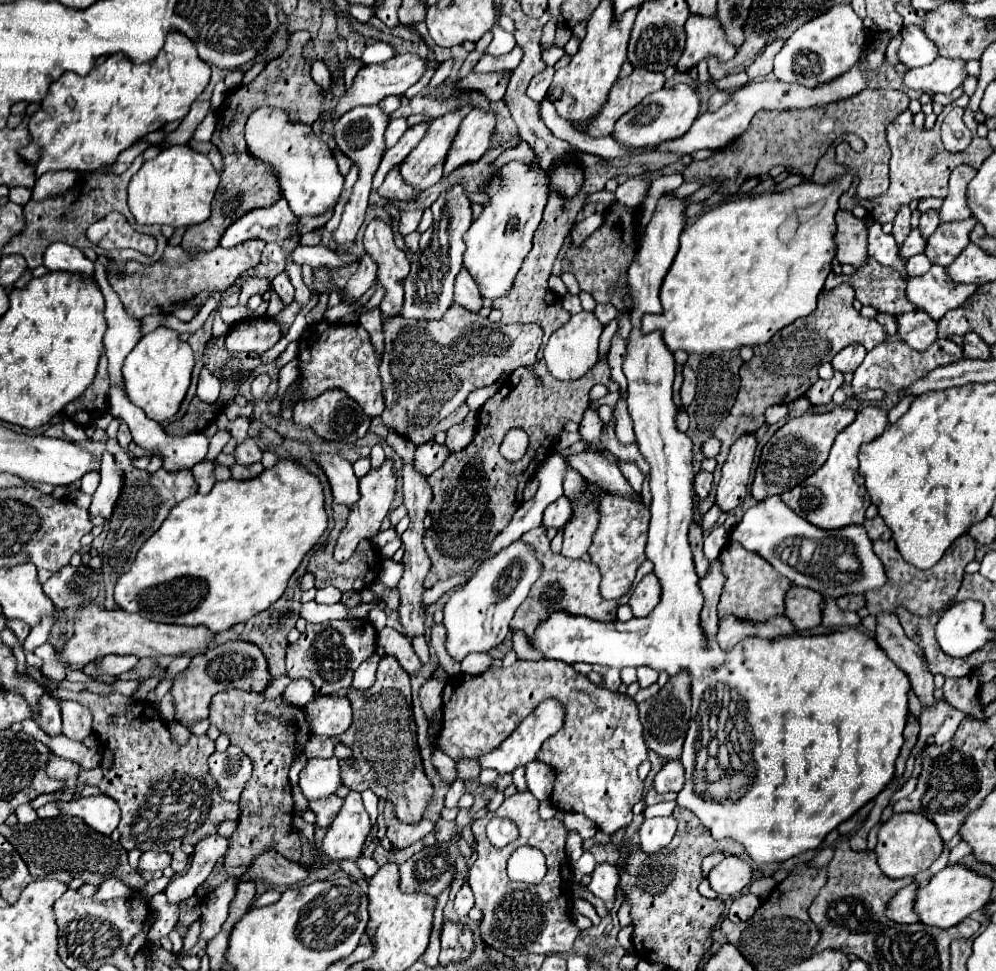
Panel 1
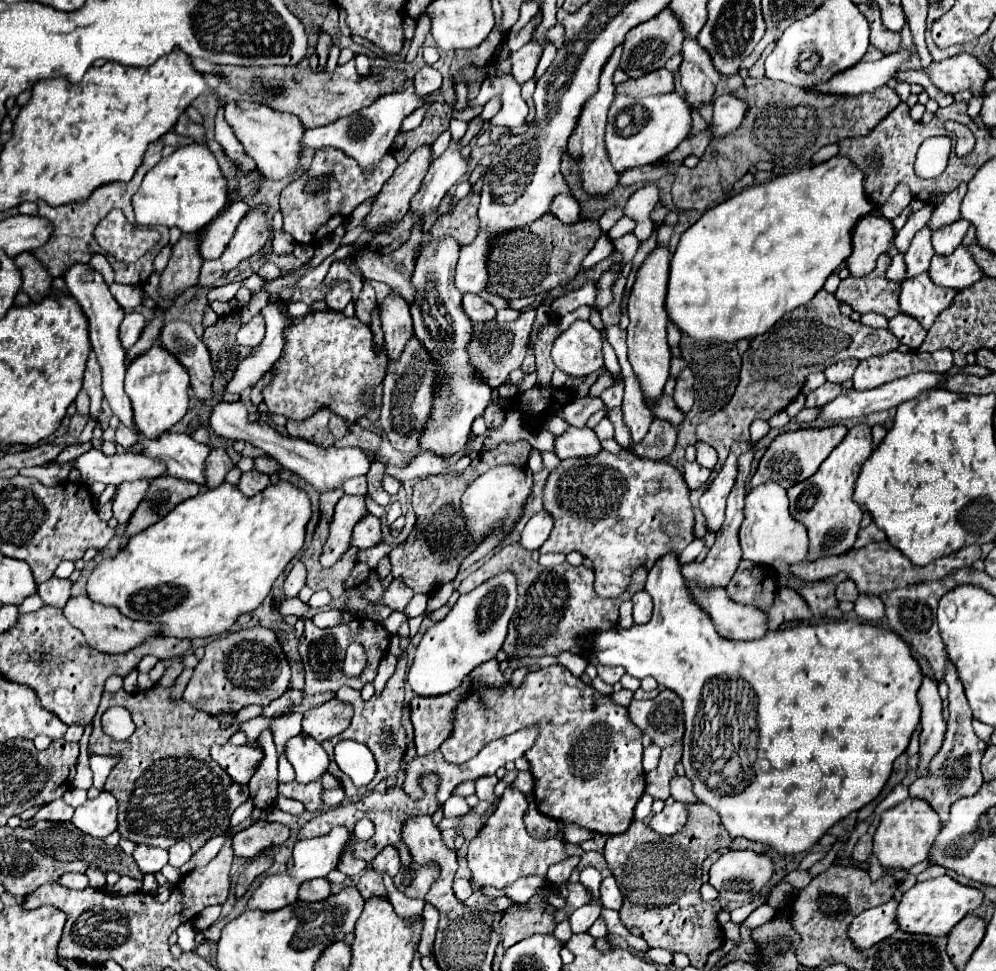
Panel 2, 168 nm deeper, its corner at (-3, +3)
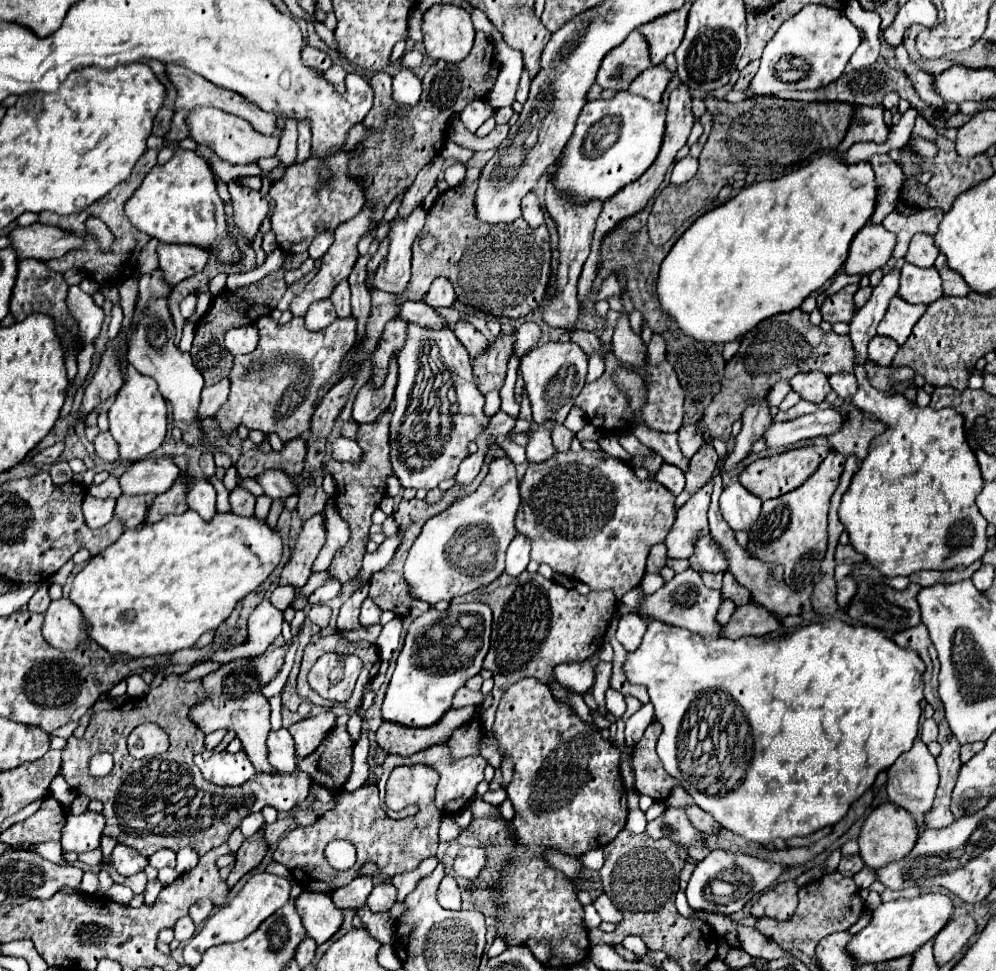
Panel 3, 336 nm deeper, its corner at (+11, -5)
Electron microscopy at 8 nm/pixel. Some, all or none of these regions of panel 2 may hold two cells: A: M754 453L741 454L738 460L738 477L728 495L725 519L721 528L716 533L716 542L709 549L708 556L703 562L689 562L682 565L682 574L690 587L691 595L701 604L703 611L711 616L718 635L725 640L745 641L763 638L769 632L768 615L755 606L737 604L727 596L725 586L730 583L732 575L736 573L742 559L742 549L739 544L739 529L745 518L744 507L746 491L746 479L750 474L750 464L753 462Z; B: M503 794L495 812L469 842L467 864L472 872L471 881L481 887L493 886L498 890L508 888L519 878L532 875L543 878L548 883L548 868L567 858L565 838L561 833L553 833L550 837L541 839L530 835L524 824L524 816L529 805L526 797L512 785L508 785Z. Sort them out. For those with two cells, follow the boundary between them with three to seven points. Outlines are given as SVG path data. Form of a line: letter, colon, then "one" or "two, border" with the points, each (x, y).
A: two, border (687, 581), (692, 580), (701, 588), (724, 587)
B: one

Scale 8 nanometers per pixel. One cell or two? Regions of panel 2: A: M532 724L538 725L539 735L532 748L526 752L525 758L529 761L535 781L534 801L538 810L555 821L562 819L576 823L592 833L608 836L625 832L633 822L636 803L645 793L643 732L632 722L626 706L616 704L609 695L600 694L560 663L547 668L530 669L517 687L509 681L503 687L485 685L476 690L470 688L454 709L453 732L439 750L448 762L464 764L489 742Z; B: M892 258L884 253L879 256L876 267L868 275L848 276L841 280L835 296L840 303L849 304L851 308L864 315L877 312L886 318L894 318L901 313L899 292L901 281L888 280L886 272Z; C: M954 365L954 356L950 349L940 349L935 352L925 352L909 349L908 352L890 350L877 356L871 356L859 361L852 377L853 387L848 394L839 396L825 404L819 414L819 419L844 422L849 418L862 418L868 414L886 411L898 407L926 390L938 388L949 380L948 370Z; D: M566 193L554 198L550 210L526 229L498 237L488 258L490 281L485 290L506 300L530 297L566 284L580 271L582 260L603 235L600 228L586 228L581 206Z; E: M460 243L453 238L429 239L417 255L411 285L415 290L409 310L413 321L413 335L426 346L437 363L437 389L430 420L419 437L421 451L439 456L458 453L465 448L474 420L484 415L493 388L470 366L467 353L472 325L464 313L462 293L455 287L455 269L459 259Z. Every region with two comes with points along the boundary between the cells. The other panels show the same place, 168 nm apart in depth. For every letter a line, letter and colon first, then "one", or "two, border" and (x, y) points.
A: one
B: one
C: two, border (946, 373), (934, 370), (917, 371), (881, 383), (870, 389), (855, 389), (853, 386)
D: two, border (548, 211), (566, 223), (578, 221), (582, 216)
E: one

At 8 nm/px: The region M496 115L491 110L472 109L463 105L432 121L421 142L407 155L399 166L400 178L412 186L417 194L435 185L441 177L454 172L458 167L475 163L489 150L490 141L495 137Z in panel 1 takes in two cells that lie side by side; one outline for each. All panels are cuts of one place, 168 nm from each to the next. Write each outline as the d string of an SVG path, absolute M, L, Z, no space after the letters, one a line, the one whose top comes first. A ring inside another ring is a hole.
M463 105L457 108L457 110L450 111L436 121L432 121L421 142L417 144L417 147L407 155L401 166L399 166L400 178L408 186L412 186L417 194L421 194L428 187L435 185L443 176L444 156L447 156L448 148L451 147L452 140L455 138L457 130L459 130L459 124L470 113L470 110L472 110L472 107Z
M470 110L459 124L447 156L444 156L442 177L447 177L458 167L475 163L483 156L495 137L495 124L496 115L491 110Z

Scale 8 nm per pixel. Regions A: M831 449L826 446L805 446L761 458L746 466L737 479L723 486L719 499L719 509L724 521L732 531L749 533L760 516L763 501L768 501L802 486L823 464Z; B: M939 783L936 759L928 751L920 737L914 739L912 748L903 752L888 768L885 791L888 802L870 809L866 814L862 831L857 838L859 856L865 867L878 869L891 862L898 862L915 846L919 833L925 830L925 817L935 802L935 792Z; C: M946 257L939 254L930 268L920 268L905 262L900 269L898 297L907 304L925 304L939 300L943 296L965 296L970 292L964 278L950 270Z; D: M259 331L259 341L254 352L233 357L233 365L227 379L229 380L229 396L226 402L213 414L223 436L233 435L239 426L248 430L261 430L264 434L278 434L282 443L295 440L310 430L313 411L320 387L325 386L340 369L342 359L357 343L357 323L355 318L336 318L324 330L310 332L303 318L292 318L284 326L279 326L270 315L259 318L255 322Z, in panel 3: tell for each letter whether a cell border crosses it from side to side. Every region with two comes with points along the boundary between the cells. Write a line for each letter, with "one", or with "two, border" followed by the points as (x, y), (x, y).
A: two, border (737, 479), (744, 487), (763, 500)
B: two, border (888, 801), (900, 805), (907, 811), (913, 818), (919, 832)
C: two, border (934, 266), (941, 280), (943, 295)
D: one

